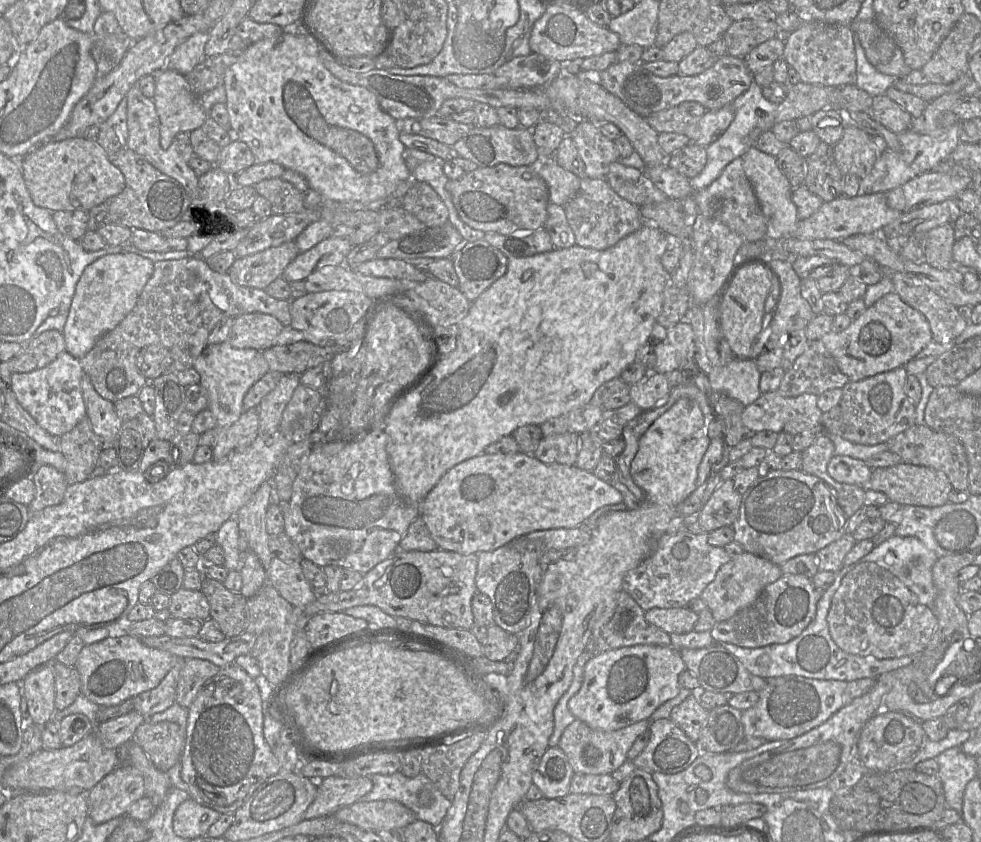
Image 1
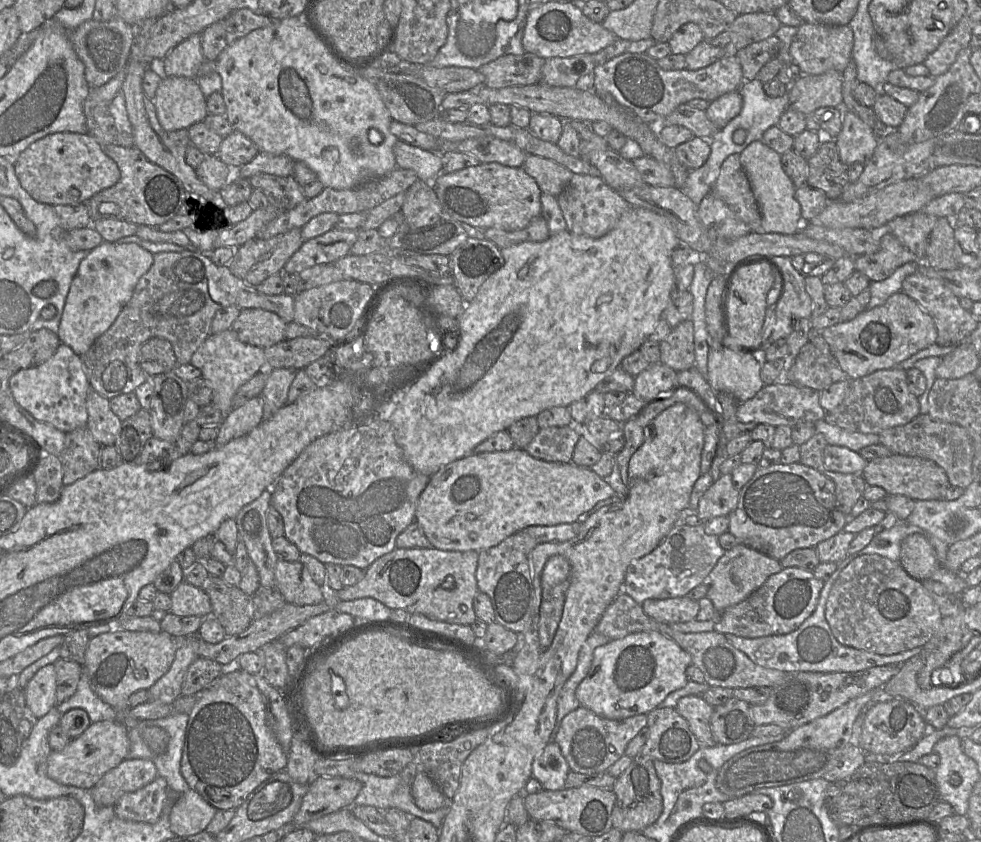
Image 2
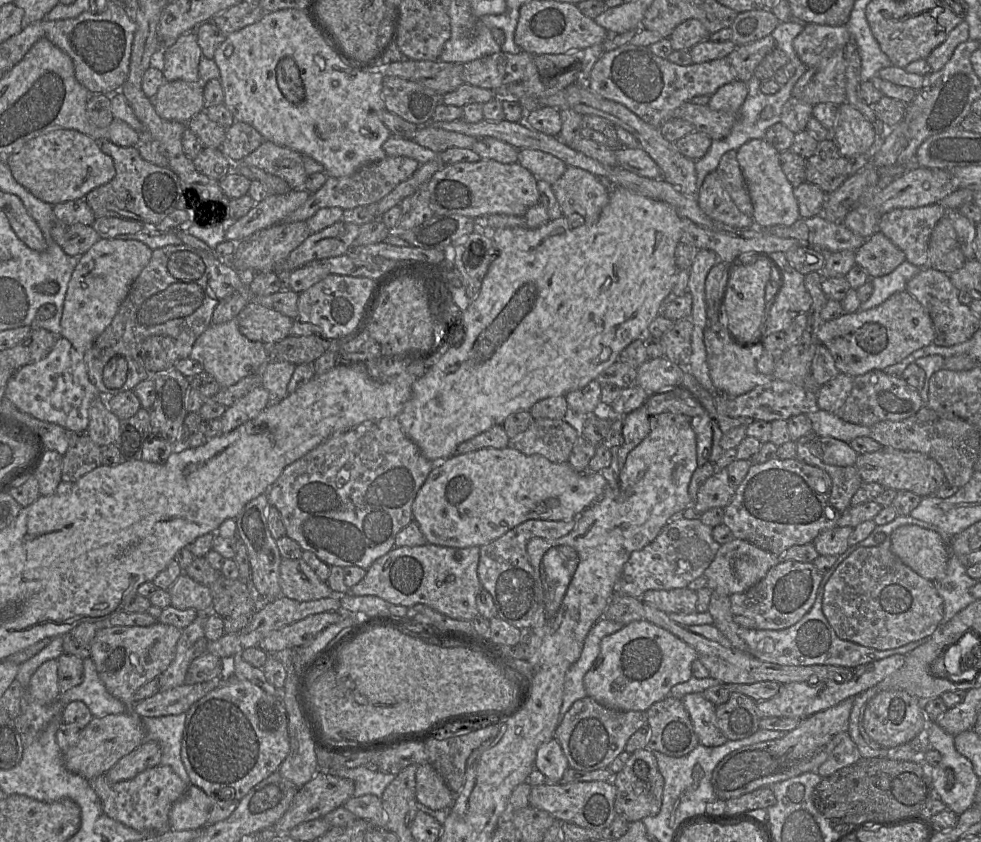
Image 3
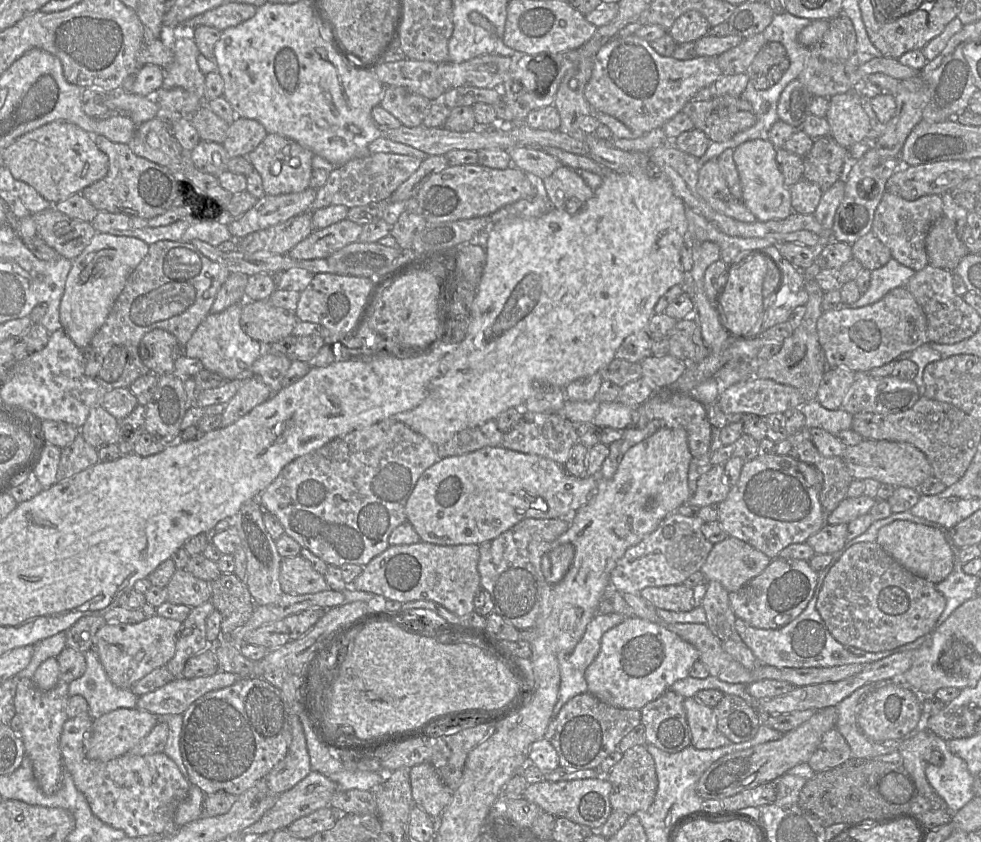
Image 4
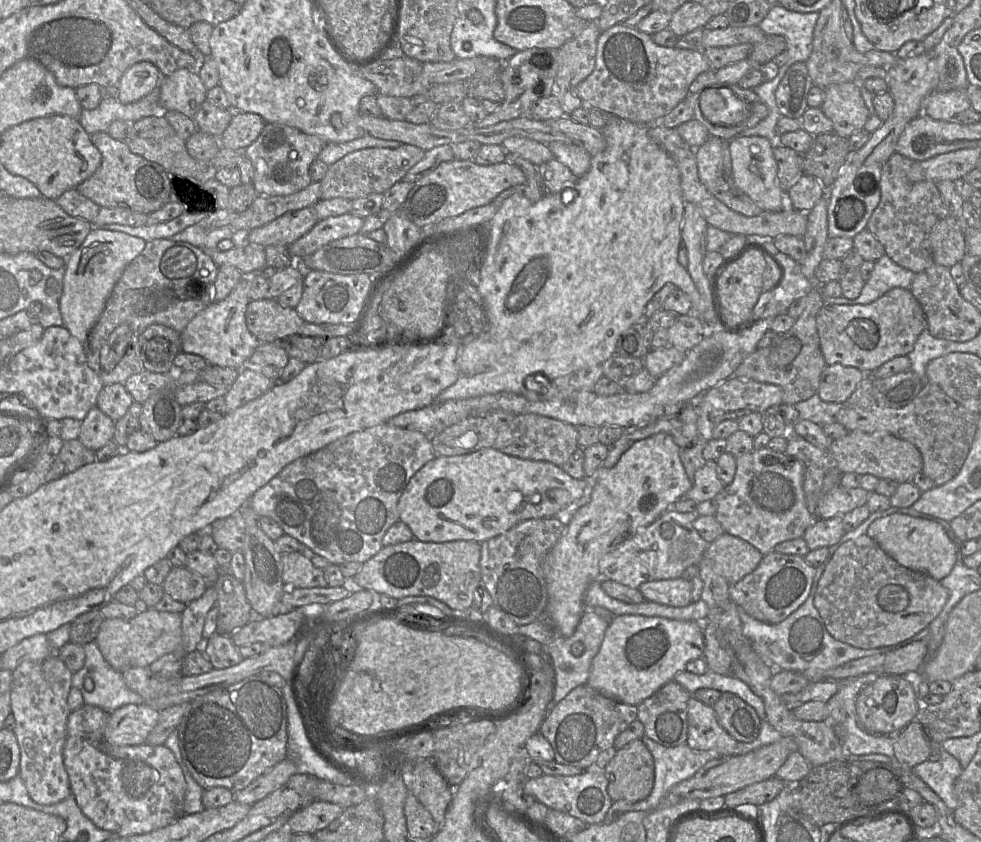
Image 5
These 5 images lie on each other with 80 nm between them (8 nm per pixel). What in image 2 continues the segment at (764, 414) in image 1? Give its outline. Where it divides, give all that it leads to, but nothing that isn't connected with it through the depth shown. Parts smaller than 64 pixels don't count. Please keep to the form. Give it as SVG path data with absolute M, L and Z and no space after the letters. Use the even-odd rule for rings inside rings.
M781 379L776 383L764 385L751 399L739 402L736 415L743 423L769 424L774 427L787 425L792 428L797 424L814 424L825 419L827 413L821 407L819 399L819 391Z

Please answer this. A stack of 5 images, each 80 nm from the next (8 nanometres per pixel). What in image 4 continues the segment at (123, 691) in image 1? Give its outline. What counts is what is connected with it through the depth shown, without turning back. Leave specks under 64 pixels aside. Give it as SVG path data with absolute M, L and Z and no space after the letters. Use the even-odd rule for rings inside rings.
M154 615L136 624L105 623L94 637L94 649L111 682L122 689L131 689L152 670L166 665L174 656L182 623Z

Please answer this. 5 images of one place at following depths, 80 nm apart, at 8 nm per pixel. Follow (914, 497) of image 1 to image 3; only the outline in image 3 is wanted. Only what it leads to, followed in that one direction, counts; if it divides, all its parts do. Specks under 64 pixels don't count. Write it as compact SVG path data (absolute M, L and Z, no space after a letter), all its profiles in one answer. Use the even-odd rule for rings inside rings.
M882 447L876 452L858 454L854 466L864 483L875 482L885 489L910 491L920 497L933 496L937 488L946 482L941 466L919 452Z

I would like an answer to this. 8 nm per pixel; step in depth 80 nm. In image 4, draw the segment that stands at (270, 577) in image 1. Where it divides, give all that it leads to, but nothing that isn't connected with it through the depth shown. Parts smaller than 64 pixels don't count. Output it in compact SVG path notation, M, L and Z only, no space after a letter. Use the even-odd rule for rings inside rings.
M302 556L282 558L280 585L283 593L291 595L313 594L329 590L324 575L318 573Z

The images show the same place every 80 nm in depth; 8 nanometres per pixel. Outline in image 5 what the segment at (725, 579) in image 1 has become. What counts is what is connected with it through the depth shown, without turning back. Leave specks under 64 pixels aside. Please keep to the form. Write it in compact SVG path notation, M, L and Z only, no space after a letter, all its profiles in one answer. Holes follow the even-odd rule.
M724 532L709 544L704 556L715 573L734 584L752 573L764 555L747 541Z

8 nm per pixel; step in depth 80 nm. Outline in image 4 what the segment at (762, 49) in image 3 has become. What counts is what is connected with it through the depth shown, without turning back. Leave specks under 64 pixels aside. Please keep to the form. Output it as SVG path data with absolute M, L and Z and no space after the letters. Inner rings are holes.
M762 33L744 40L735 48L718 55L716 61L723 75L748 73L749 67L759 50L768 41Z

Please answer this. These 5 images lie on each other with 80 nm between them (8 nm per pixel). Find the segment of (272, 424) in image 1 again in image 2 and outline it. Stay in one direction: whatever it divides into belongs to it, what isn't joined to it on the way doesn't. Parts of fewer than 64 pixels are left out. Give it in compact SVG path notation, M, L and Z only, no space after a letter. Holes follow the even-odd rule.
M294 368L269 369L268 379L261 394L264 401L263 420L270 419L287 404L289 388L297 371Z

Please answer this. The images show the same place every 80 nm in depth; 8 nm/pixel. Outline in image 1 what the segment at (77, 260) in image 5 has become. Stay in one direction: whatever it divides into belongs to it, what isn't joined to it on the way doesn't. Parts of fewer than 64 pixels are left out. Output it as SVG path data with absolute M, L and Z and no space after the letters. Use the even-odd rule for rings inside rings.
M133 252L107 254L89 264L76 284L62 332L66 350L77 359L83 358L100 337L114 329L135 307L153 270L152 260Z

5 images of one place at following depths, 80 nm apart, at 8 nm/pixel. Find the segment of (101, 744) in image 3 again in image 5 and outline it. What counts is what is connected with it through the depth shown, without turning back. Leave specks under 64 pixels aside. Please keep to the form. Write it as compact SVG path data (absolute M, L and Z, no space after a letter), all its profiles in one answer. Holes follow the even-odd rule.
M128 704L109 714L105 740L115 746L141 745L156 726L160 712L146 704Z

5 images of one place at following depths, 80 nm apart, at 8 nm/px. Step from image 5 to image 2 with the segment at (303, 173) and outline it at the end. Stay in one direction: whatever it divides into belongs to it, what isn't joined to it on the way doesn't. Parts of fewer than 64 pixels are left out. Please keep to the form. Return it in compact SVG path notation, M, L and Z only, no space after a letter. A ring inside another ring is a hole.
M259 152L250 162L235 169L235 175L246 179L259 173L281 177L293 176L294 164L295 161L286 155Z

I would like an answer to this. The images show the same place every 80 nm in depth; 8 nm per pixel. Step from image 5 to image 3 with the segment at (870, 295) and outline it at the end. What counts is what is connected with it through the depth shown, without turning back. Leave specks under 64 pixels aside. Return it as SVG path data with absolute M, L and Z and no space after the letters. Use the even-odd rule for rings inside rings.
M904 261L891 273L871 278L872 294L867 301L860 304L860 310L868 310L879 306L894 293L904 291L908 281L920 271L921 268Z

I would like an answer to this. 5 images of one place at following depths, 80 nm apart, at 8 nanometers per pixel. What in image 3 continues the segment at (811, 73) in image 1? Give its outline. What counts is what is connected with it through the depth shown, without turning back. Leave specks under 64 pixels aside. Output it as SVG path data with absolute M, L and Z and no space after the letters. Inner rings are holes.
M809 23L793 40L793 48L801 62L815 67L836 52L842 52L850 40L846 26Z

